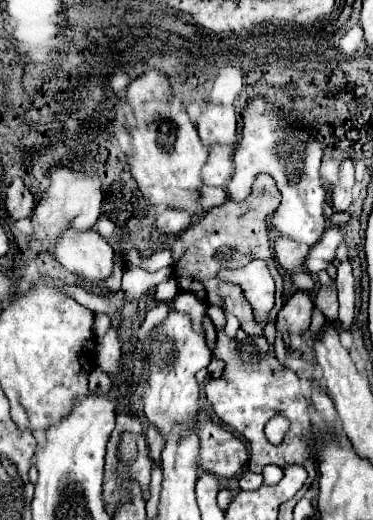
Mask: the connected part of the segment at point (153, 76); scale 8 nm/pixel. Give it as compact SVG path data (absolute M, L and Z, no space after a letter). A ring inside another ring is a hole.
M158 70L142 74L128 86L128 102L138 120L136 130L130 132L134 154L128 162L132 166L132 176L136 178L138 188L148 204L184 210L192 216L204 216L206 210L200 206L198 192L202 188L200 172L208 160L208 150L202 146L200 136L184 110L176 112L178 122L172 118L170 98L172 94L168 78ZM194 150L198 156L194 156Z

